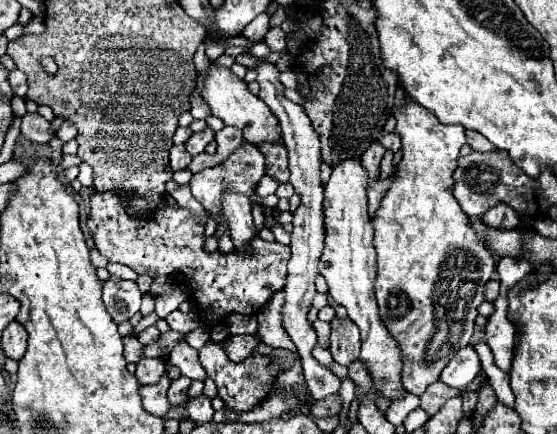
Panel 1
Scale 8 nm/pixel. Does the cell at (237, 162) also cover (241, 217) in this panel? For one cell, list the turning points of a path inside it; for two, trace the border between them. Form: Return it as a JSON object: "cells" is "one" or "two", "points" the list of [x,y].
{"cells":"two","points":[[226,218],[226,216],[223,214],[221,206],[221,194],[224,192],[224,189],[231,189],[240,192],[241,194],[246,194],[250,197]]}

